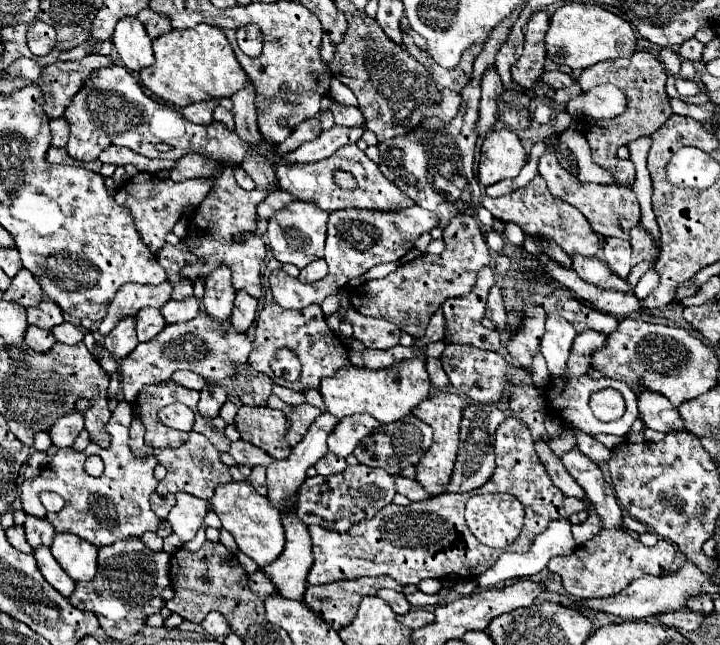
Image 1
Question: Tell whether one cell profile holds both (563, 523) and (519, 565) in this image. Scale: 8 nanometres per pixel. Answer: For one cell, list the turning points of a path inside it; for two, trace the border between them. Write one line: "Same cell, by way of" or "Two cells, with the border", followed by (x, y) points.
Same cell, by way of (541, 552)

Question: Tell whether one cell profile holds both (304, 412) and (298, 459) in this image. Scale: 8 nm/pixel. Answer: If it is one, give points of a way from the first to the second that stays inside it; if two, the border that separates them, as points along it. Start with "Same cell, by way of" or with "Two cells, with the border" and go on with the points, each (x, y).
Two cells, with the border (293, 446), (297, 445), (305, 437), (305, 434), (308, 432), (308, 429), (313, 425), (313, 422), (315, 422), (315, 420), (322, 413)

